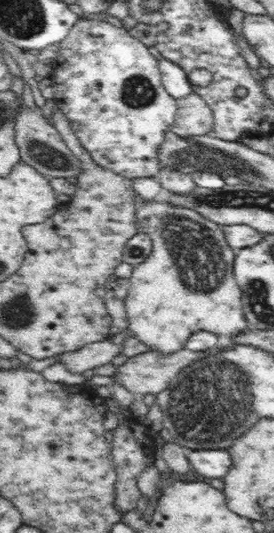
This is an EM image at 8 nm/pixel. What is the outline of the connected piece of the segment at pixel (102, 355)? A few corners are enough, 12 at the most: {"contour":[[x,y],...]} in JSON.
{"contour":[[107,339],[56,358],[71,373],[111,363],[123,353]]}

